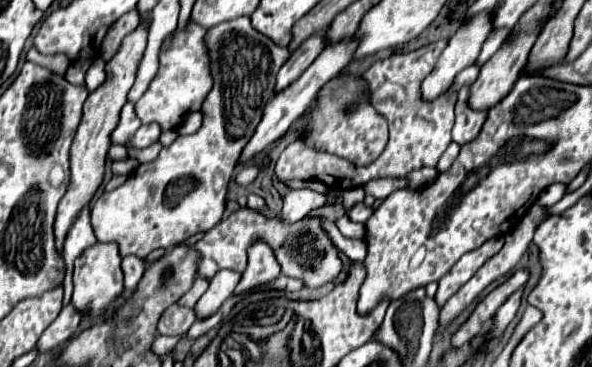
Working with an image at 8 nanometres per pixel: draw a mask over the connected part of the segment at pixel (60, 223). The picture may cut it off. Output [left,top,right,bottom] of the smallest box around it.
[56,20,150,248]

